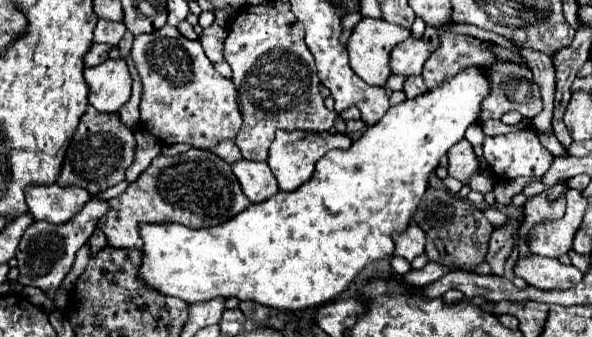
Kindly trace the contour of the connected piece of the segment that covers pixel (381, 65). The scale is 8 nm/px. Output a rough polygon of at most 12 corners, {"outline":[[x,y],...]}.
{"outline":[[362,17],[348,39],[350,67],[384,87],[388,57],[410,31]]}

